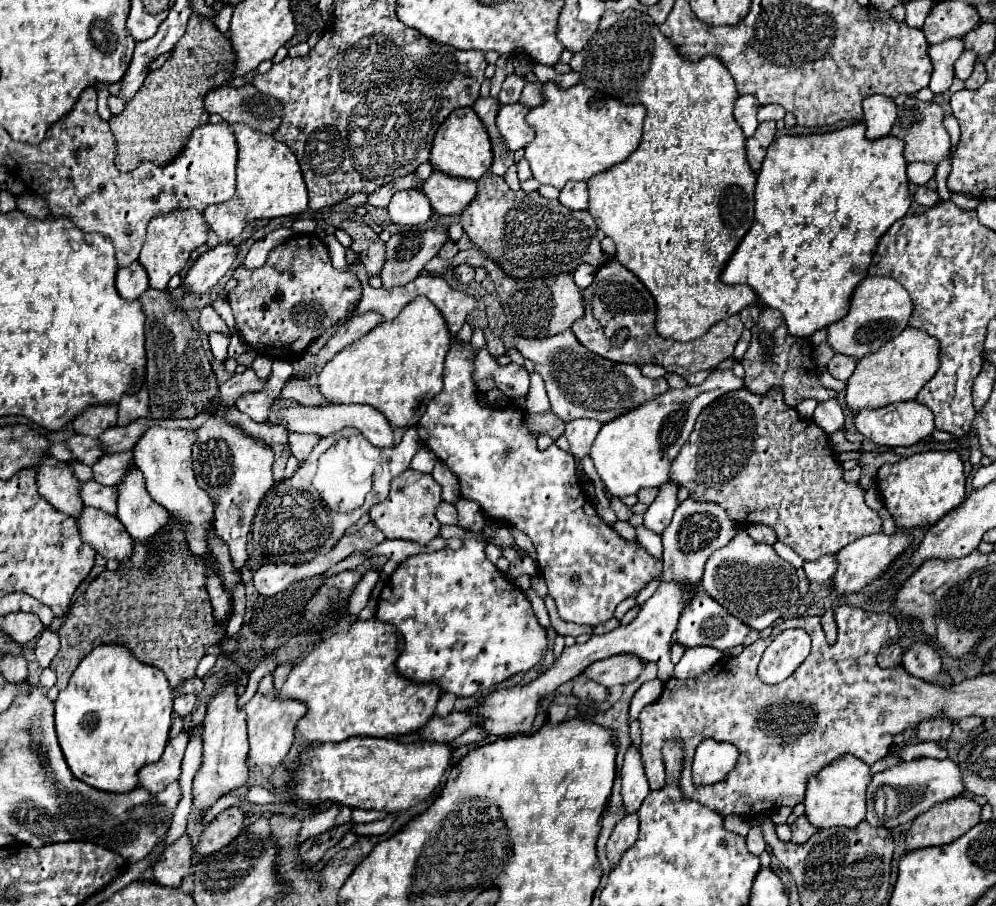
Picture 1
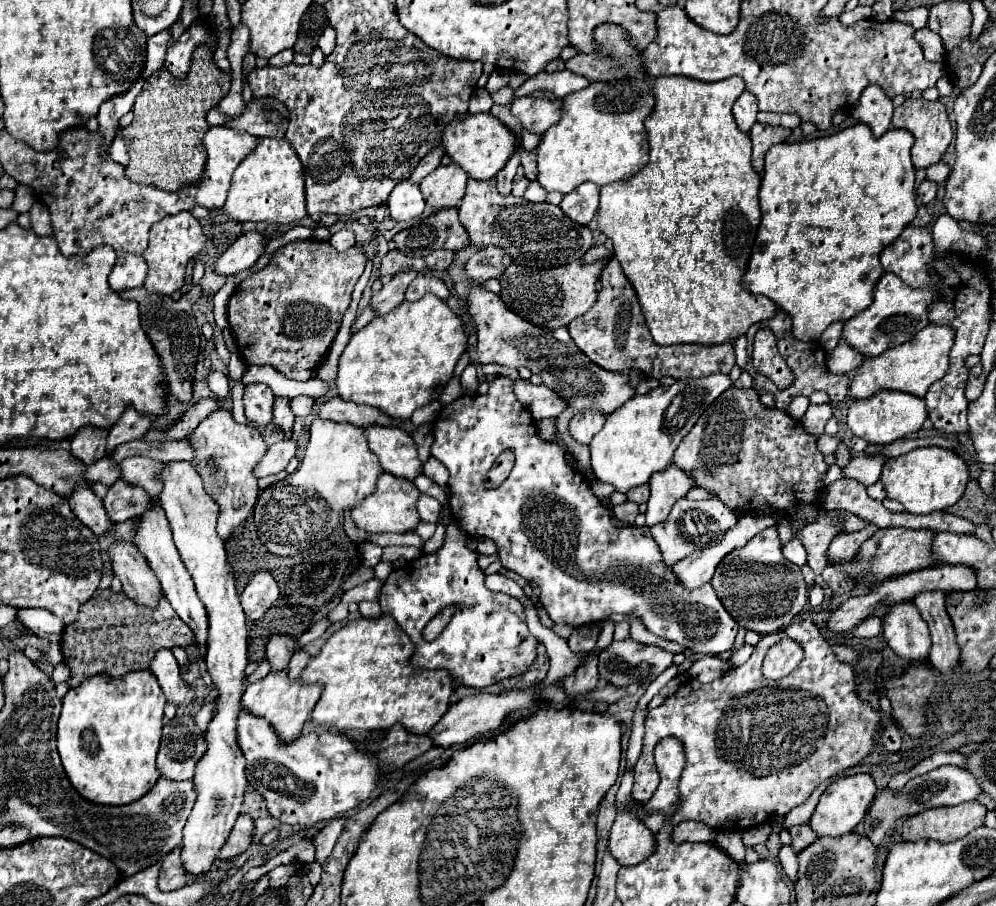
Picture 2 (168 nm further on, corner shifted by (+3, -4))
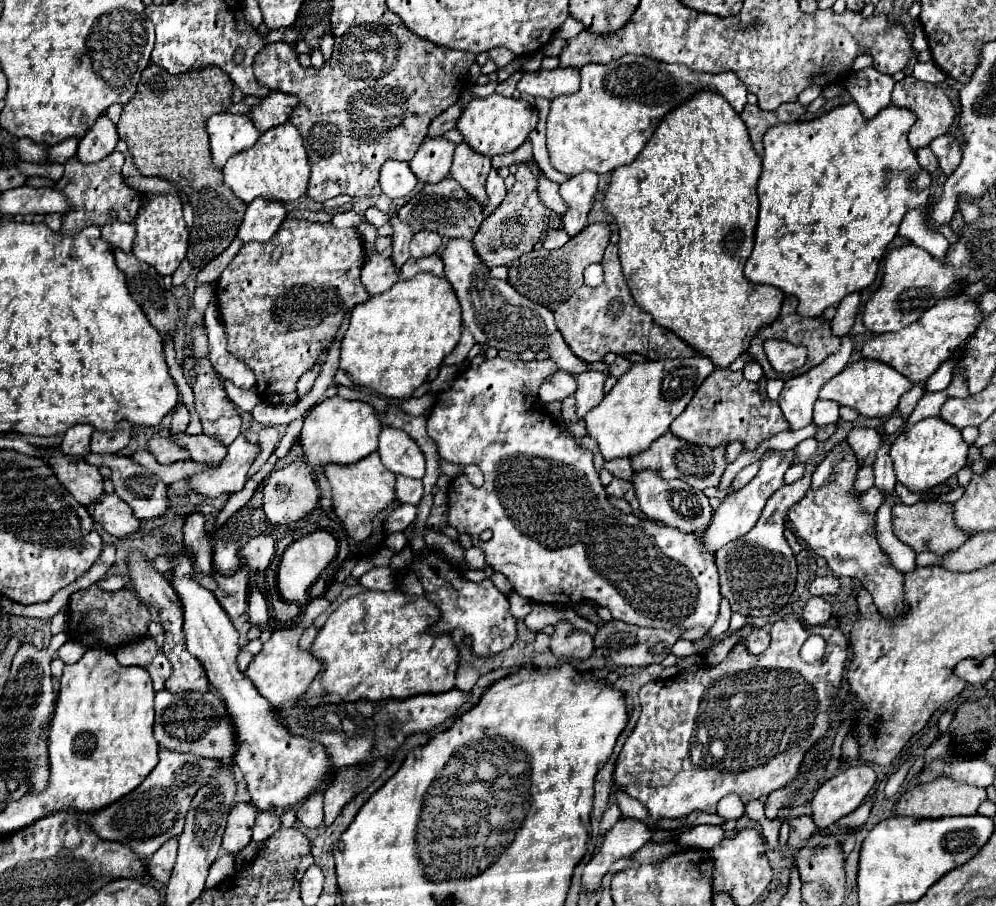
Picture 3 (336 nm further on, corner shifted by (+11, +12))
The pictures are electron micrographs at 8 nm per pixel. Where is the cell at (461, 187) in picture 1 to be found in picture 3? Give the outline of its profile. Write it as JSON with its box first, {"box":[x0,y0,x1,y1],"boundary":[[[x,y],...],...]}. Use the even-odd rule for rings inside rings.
{"box":[409,136,455,184],"boundary":[[[443,136],[425,138],[419,150],[415,152],[413,160],[409,162],[409,166],[421,182],[437,184],[449,176],[453,150],[455,150],[455,144]]]}

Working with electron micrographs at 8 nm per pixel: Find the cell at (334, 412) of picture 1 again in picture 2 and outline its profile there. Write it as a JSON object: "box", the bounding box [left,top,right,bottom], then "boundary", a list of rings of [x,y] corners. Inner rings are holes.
{"box":[361,424,423,480],"boundary":[[[377,424],[377,428],[361,428],[369,448],[377,454],[385,472],[413,480],[421,474],[423,464],[417,458],[415,444],[411,436],[399,428],[385,428]]]}

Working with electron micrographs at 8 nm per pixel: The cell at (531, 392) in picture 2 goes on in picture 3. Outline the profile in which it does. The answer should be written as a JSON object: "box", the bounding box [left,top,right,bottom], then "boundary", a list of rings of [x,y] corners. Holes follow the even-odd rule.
{"box":[539,370,577,404],"boundary":[[[559,370],[557,374],[553,374],[549,380],[543,382],[541,386],[541,392],[539,392],[539,400],[543,404],[549,404],[549,402],[563,402],[567,396],[573,396],[573,392],[577,390],[577,382],[575,382],[575,376],[569,374],[569,372],[563,372]]]}

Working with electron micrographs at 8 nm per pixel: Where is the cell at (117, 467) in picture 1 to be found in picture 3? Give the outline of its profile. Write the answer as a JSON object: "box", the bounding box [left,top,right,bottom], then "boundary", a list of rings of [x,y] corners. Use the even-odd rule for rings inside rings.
{"box":[149,436,191,464],"boundary":[[[161,436],[149,440],[149,452],[157,458],[159,464],[173,464],[179,460],[191,460],[189,452],[183,446],[171,442],[171,438],[161,438]]]}

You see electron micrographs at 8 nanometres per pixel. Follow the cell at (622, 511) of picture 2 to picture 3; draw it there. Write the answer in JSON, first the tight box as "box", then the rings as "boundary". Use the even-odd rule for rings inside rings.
{"box":[607,478,631,498],"boundary":[[[613,478],[611,484],[607,486],[607,494],[609,496],[615,496],[615,498],[623,498],[623,494],[631,488],[631,482],[629,480],[617,480]]]}

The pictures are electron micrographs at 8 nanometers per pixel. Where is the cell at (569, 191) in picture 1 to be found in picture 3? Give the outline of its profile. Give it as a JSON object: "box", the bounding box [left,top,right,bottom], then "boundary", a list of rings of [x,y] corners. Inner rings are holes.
{"box":[559,172,597,238],"boundary":[[[581,172],[559,186],[561,198],[569,204],[569,212],[563,216],[565,232],[573,238],[587,226],[587,214],[591,206],[591,198],[597,192],[597,174]]]}

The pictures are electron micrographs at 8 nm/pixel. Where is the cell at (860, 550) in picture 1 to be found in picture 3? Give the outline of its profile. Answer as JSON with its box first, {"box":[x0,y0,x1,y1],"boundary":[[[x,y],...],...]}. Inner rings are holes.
{"box":[892,500,969,556],"boundary":[[[925,500],[925,502],[917,502],[913,506],[897,502],[892,508],[892,525],[897,538],[903,544],[911,546],[917,554],[933,552],[937,556],[945,556],[945,554],[957,550],[961,544],[965,544],[965,540],[969,540],[969,536],[965,536],[953,520],[953,504],[947,504],[941,500]]]}

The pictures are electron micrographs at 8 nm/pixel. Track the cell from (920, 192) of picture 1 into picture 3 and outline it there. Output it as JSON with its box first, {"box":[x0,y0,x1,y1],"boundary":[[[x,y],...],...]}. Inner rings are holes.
{"box":[917,146,939,172],"boundary":[[[927,146],[927,148],[923,148],[923,150],[917,150],[917,160],[919,160],[919,164],[921,164],[927,172],[935,172],[935,170],[939,168],[937,158],[933,156],[933,152],[931,152],[931,148],[929,148],[929,146]]]}

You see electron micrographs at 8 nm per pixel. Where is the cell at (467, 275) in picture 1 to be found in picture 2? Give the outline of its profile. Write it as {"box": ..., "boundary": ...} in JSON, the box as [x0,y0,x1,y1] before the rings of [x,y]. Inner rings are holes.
{"box":[465,246,511,284],"boundary":[[[489,246],[477,250],[469,258],[469,262],[465,264],[465,272],[471,284],[483,284],[489,278],[499,278],[509,264],[511,264],[511,256],[505,256],[505,252],[497,246]]]}

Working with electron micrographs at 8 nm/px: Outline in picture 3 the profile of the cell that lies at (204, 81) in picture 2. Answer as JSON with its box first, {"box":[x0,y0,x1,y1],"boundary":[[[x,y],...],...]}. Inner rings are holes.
{"box":[117,64,247,270],"boundary":[[[151,64],[141,76],[137,96],[123,106],[121,120],[117,122],[119,138],[127,142],[137,170],[143,176],[155,176],[177,184],[189,198],[195,222],[189,236],[187,260],[195,270],[205,268],[233,242],[247,208],[247,204],[239,200],[229,186],[225,186],[221,170],[211,162],[209,136],[205,128],[209,116],[227,112],[233,104],[231,94],[233,84],[219,68],[171,76],[163,68]]]}

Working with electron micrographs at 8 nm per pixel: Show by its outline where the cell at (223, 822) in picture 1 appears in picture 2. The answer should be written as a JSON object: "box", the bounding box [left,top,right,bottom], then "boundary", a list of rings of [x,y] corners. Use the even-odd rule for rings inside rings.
{"box":[221,814,255,860],"boundary":[[[239,814],[229,838],[227,838],[227,844],[225,848],[221,848],[221,860],[227,860],[227,858],[235,858],[239,856],[241,852],[245,852],[245,848],[253,842],[255,838],[255,824],[251,820],[251,816],[247,814]]]}

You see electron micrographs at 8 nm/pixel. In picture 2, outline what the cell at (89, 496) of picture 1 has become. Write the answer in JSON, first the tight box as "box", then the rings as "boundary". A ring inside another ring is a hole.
{"box":[103,480,151,522],"boundary":[[[117,480],[113,486],[109,486],[103,506],[113,522],[125,522],[131,518],[137,518],[145,512],[145,506],[151,502],[151,496],[133,484],[125,484],[123,480]]]}

